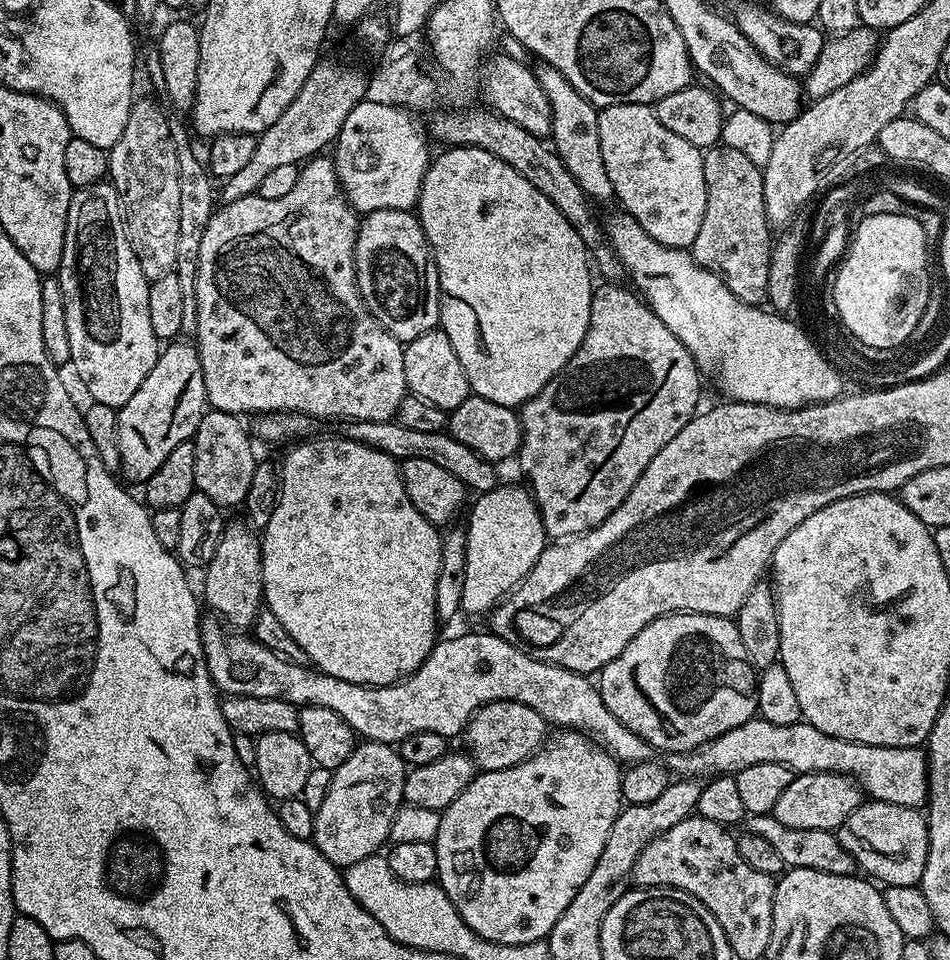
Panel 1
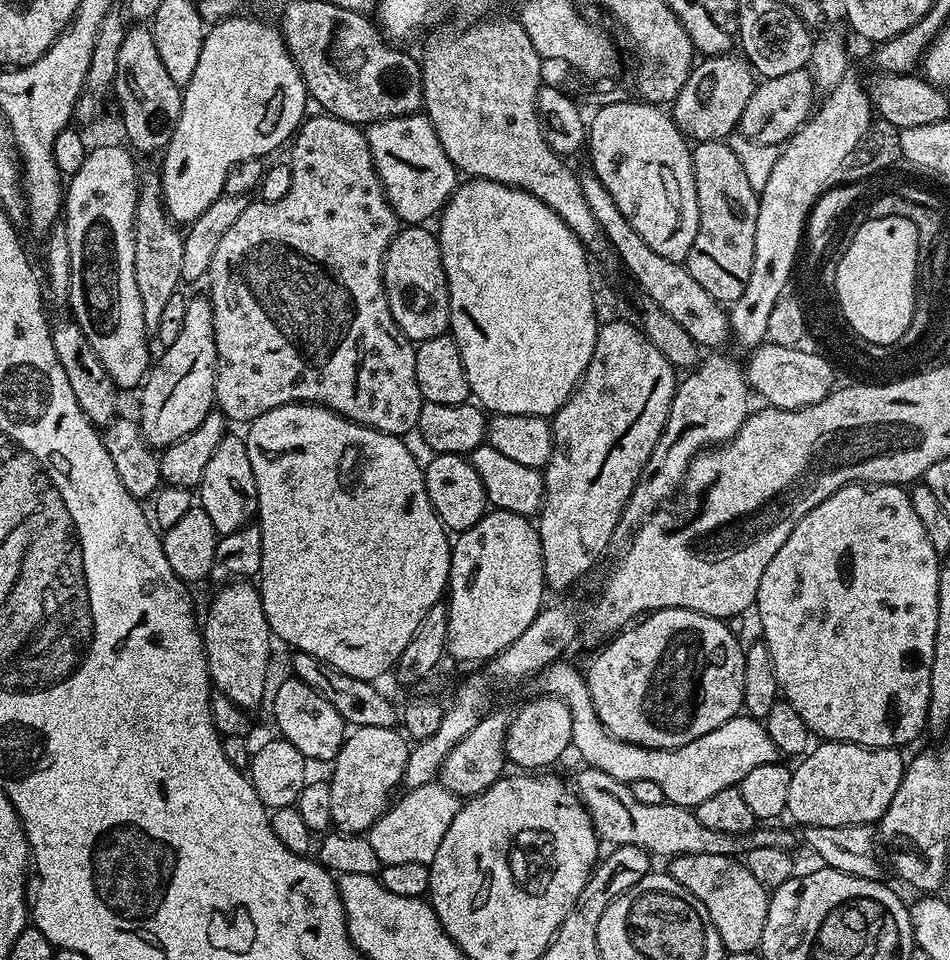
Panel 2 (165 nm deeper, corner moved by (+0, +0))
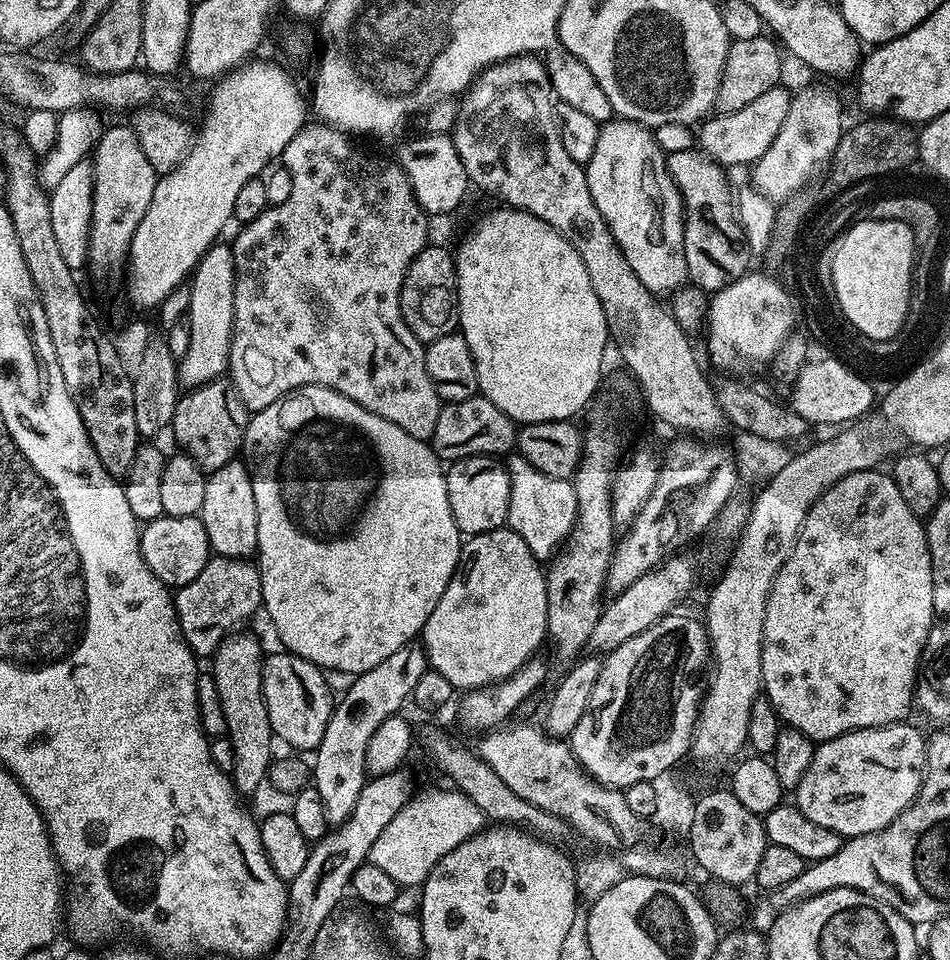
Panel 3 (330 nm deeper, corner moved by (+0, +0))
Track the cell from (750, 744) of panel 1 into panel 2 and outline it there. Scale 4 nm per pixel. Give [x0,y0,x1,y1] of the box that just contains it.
[534,658,778,810]

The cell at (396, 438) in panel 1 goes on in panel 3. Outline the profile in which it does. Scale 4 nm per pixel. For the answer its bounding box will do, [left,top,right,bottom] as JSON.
[506,454,579,561]

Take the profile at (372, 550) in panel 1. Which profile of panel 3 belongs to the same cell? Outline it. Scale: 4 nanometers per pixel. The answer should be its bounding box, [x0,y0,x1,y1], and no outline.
[243,384,462,674]

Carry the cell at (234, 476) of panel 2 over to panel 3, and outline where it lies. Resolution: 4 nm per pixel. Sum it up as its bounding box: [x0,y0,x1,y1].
[198,459,258,558]

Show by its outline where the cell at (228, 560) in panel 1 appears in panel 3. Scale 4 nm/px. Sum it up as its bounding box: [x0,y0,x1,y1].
[210,635,274,794]

